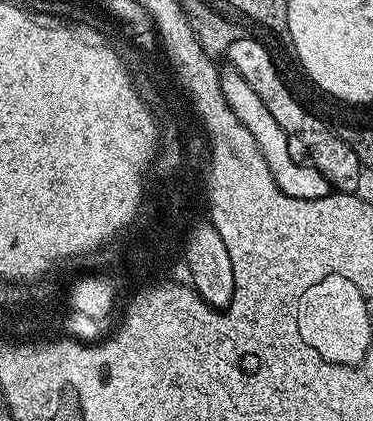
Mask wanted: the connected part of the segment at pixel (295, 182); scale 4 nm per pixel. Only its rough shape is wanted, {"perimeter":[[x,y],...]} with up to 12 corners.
{"perimeter":[[232,68],[223,98],[251,132],[285,195],[325,197],[326,173],[291,154],[289,134]]}

